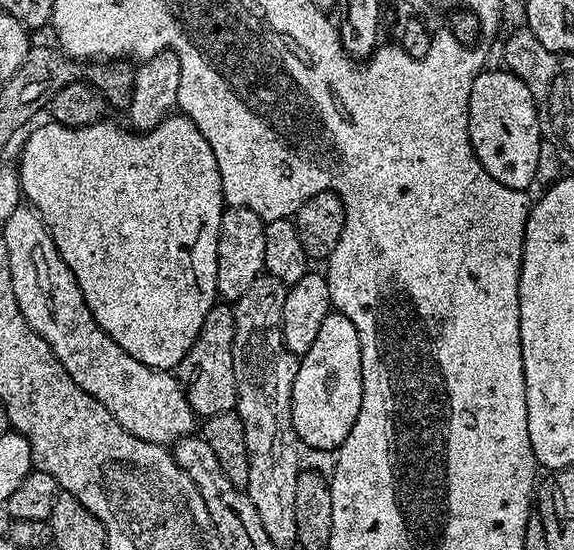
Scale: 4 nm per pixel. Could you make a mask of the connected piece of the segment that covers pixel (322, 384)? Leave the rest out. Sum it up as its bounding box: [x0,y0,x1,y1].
[290,311,362,451]

